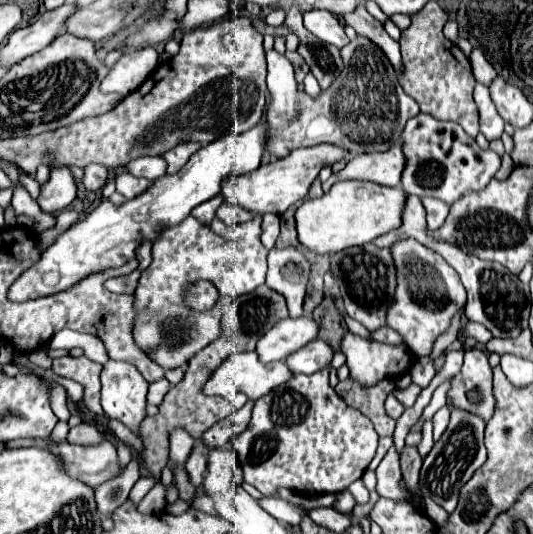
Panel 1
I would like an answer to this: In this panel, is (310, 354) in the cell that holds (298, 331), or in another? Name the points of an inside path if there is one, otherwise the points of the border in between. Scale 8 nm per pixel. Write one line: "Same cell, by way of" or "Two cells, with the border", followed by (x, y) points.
Two cells, with the border (284, 360), (284, 358), (291, 356), (291, 353), (302, 349), (307, 343), (317, 338)

